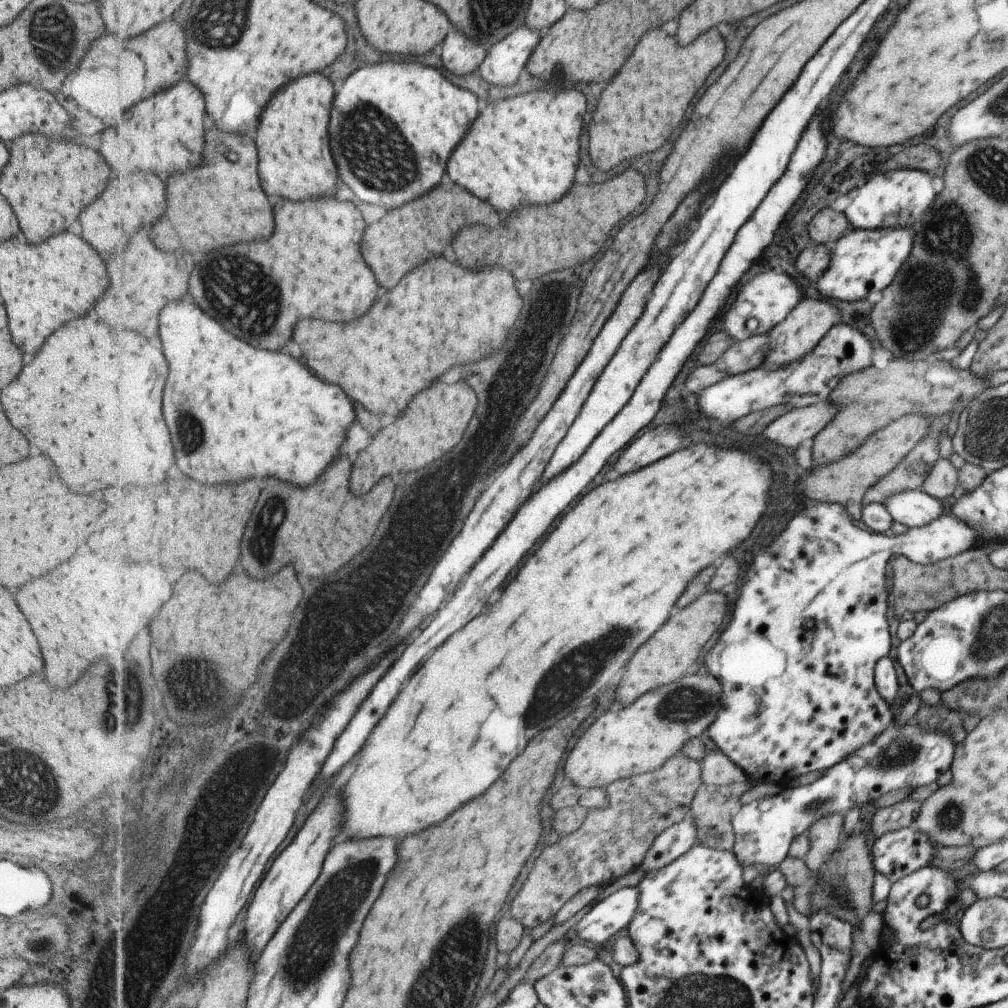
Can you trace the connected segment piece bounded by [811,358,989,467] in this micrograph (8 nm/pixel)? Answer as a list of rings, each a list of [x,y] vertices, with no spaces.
[[[893,358],[883,370],[867,367],[862,371],[844,376],[838,386],[830,392],[825,401],[836,404],[838,411],[834,419],[825,428],[822,428],[812,438],[812,462],[814,466],[828,465],[837,462],[856,448],[869,436],[873,436],[880,428],[887,426],[891,421],[905,415],[919,413],[920,415],[941,416],[953,410],[953,420],[957,414],[973,402],[975,396],[987,390],[987,381],[970,370],[954,367],[949,361],[935,359],[933,362],[909,361],[908,359]]]

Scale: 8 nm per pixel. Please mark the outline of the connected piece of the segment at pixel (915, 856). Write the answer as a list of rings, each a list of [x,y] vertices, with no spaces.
[[[909,826],[875,838],[869,854],[874,872],[892,883],[929,866],[939,848],[924,832]]]

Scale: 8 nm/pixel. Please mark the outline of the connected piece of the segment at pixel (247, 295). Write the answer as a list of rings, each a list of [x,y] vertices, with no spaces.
[[[335,198],[291,202],[291,204],[289,200],[281,200],[275,208],[275,222],[277,232],[275,236],[271,236],[271,240],[251,242],[247,246],[237,244],[231,246],[229,250],[221,248],[207,254],[197,264],[195,276],[191,278],[191,294],[195,296],[195,300],[199,300],[199,306],[207,314],[227,324],[231,332],[237,328],[237,336],[241,336],[249,344],[255,344],[255,348],[283,350],[291,340],[295,326],[305,318],[351,322],[365,316],[373,308],[379,284],[361,254],[361,240],[367,224],[355,204],[343,204]]]

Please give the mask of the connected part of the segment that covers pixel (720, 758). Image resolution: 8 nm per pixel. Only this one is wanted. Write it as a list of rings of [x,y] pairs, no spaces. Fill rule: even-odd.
[[[721,750],[708,752],[702,764],[702,780],[705,786],[727,786],[743,783],[747,780],[747,772],[733,762]]]

